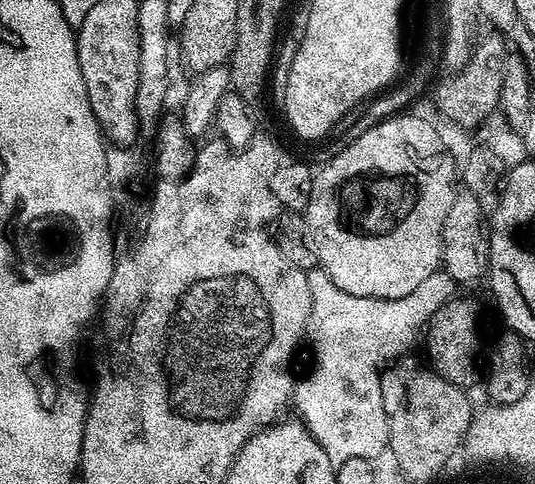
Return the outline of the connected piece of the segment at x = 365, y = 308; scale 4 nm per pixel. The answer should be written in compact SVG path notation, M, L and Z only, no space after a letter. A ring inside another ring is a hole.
M321 267L306 270L311 296L311 317L307 320L306 340L311 341L311 353L315 356L315 370L308 377L299 377L293 394L294 408L299 408L298 416L307 430L321 443L321 451L329 455L332 465L338 466L349 459L371 461L379 452L388 448L391 439L389 408L383 402L383 381L378 373L387 364L398 362L408 352L407 349L431 324L433 315L446 301L456 296L457 283L445 271L434 273L409 295L401 299L377 299L349 295L341 291L333 279Z

